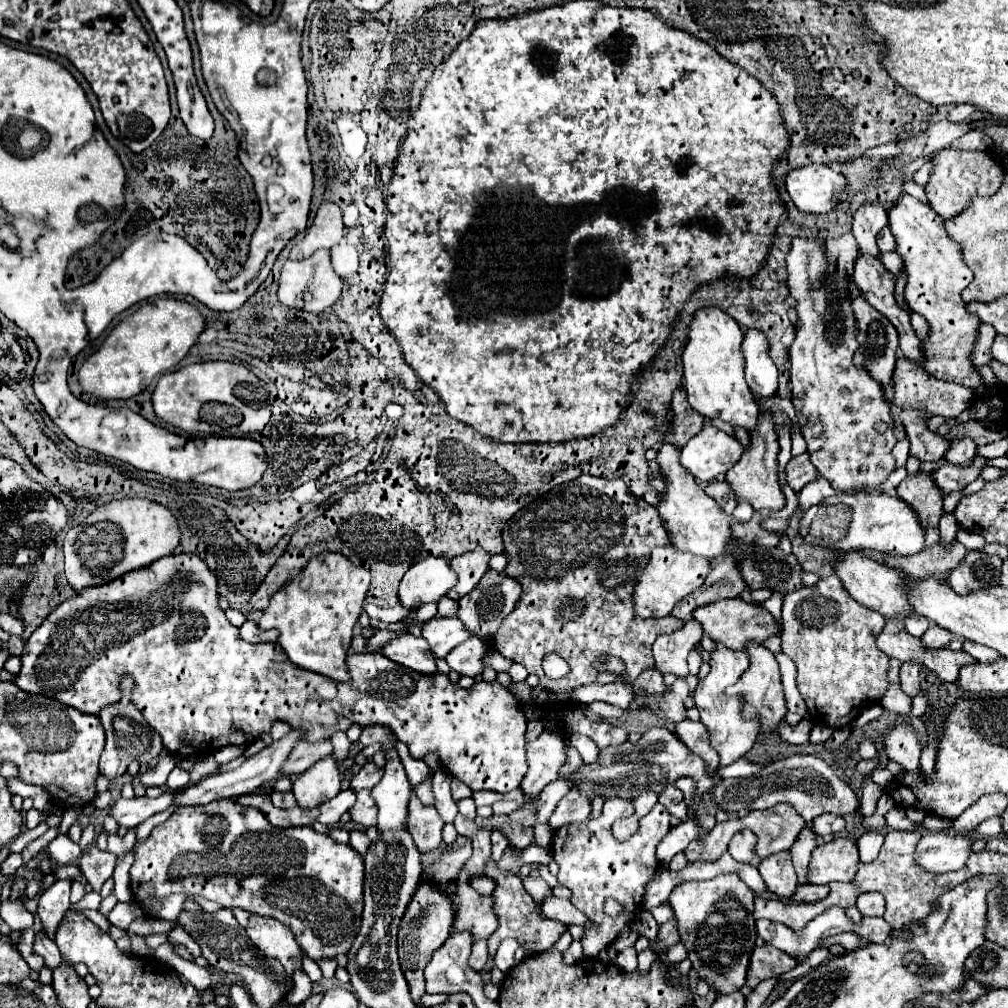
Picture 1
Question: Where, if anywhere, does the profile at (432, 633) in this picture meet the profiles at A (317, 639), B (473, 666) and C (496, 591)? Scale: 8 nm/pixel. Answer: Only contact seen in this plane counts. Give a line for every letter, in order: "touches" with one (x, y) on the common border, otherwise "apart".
A: apart
B: touches (457, 646)
C: touches (464, 625)

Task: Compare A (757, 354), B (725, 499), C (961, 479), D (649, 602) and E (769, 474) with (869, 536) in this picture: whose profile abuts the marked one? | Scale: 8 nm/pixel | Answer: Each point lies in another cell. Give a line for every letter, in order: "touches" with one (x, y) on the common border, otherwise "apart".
A: apart
B: apart
C: apart
D: apart
E: apart

